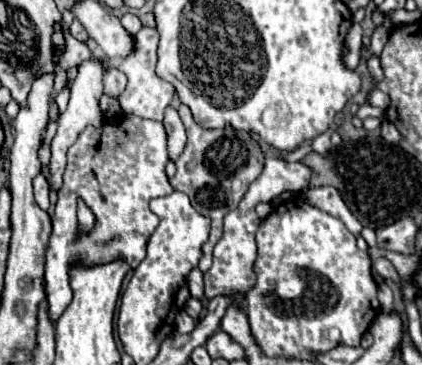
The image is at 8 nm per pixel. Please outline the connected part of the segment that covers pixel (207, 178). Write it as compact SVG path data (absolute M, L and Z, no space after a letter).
M183 104L179 106L179 116L187 130L187 144L183 154L175 160L177 172L173 178L169 178L169 184L175 190L185 192L199 214L205 214L211 218L211 236L203 244L203 258L199 260L199 270L205 274L211 268L213 248L223 236L223 216L231 210L231 204L235 206L243 200L249 184L255 178L259 178L259 174L265 168L265 156L257 140L253 140L249 132L243 132L243 130L239 132L231 126L221 130L205 130L195 124L191 110Z

